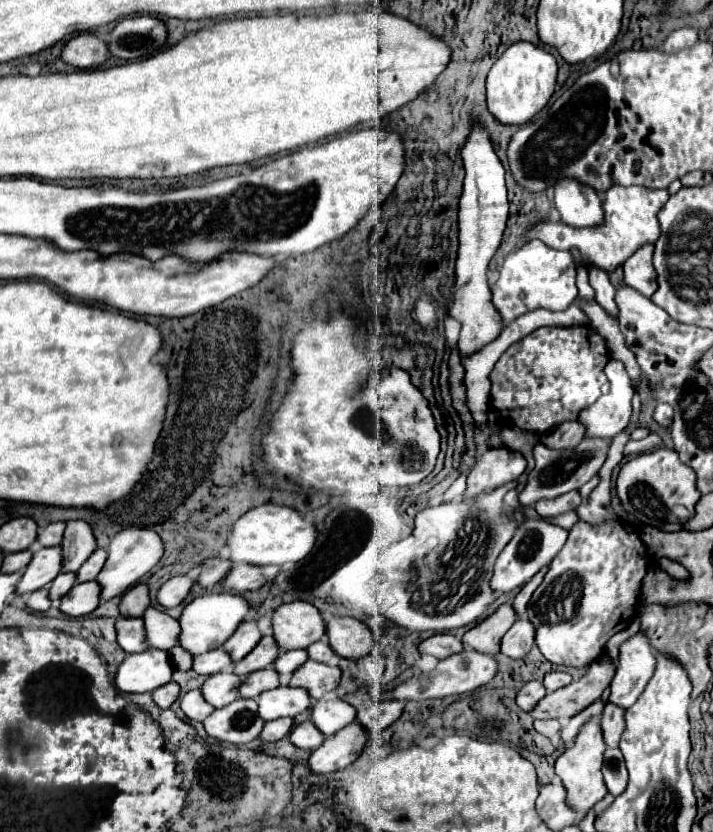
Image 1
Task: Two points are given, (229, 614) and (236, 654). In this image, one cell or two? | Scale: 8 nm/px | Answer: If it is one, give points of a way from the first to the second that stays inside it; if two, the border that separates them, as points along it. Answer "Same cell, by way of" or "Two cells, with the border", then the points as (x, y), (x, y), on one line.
Two cells, with the border (223, 646), (225, 641), (237, 630), (237, 627), (248, 618)

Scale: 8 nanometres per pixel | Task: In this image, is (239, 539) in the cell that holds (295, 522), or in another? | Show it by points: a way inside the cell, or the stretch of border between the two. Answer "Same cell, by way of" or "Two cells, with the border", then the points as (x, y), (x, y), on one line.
Same cell, by way of (294, 524), (260, 540)

